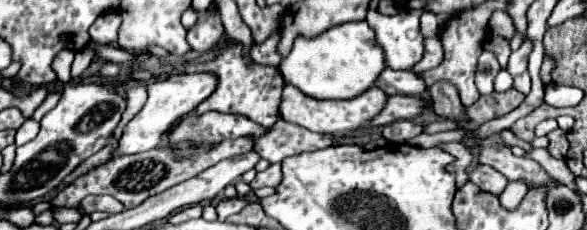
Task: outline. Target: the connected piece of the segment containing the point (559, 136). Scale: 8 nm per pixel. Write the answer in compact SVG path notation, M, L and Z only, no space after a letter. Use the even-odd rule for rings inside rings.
M557 128L549 133L547 138L549 139L549 146L551 146L551 156L557 159L565 157L569 149L566 132Z

